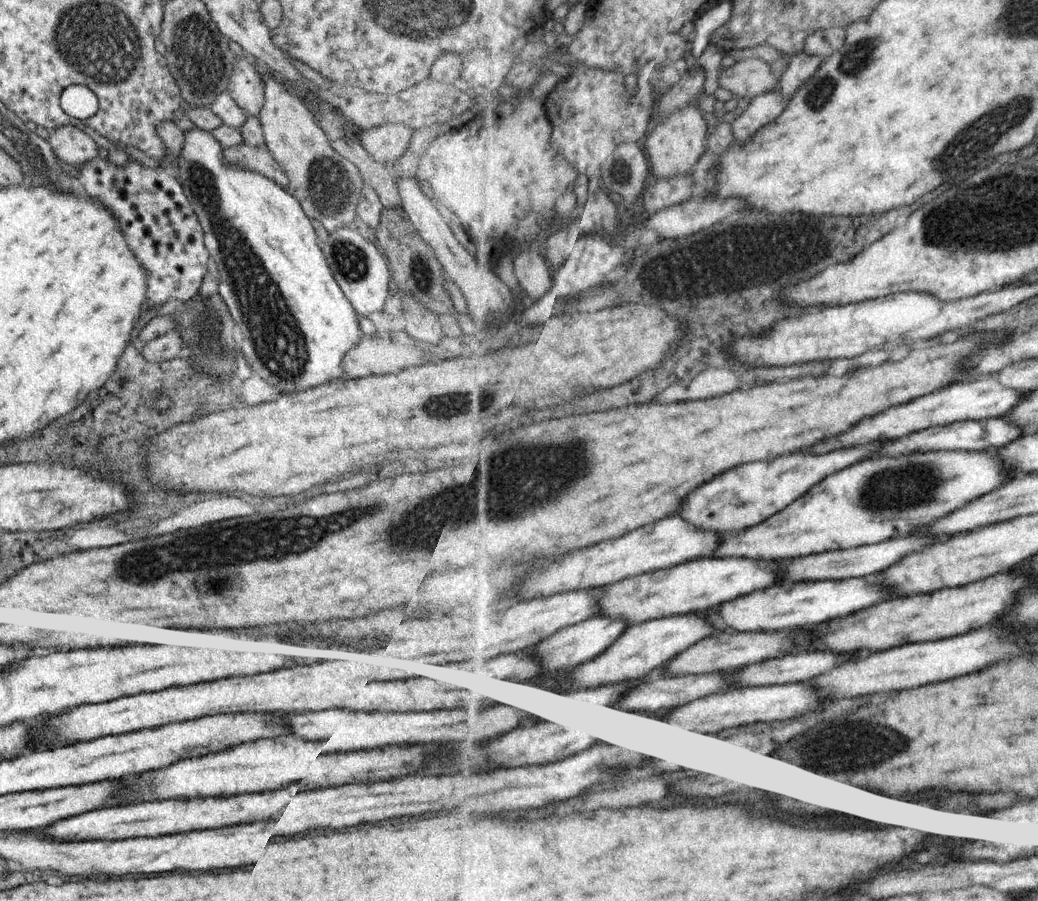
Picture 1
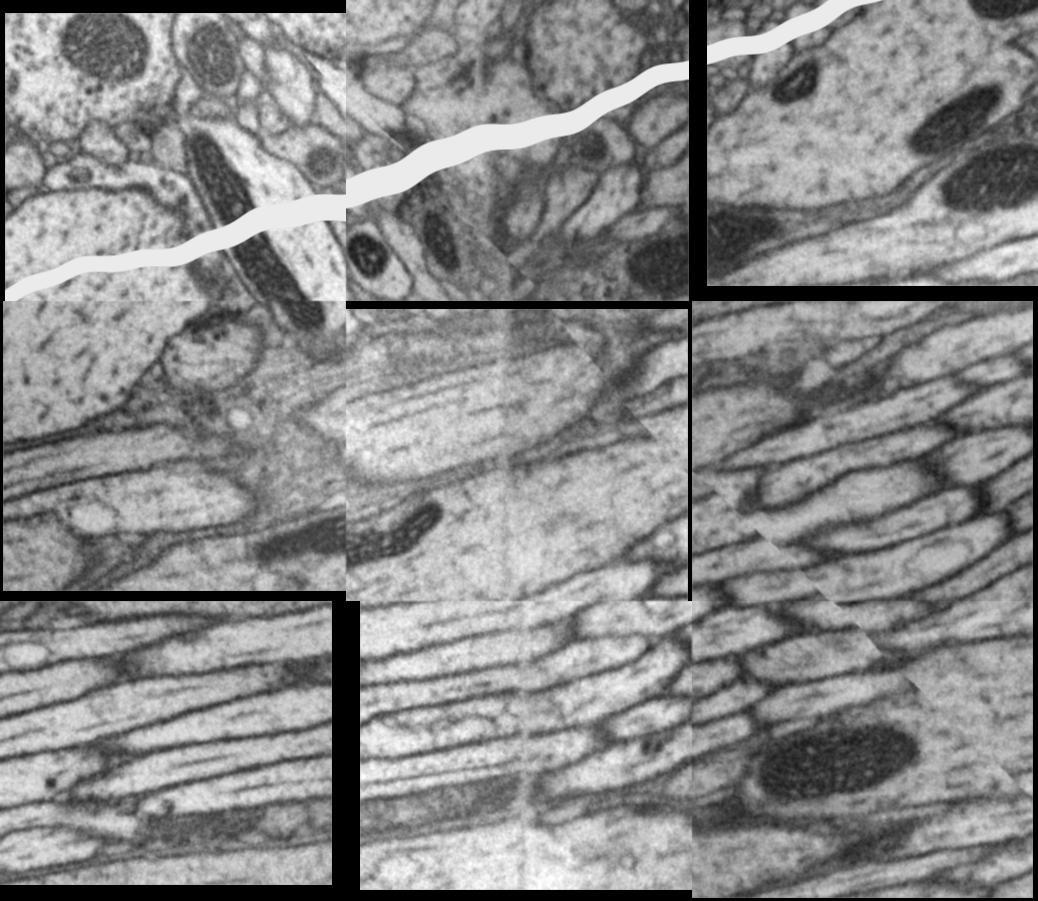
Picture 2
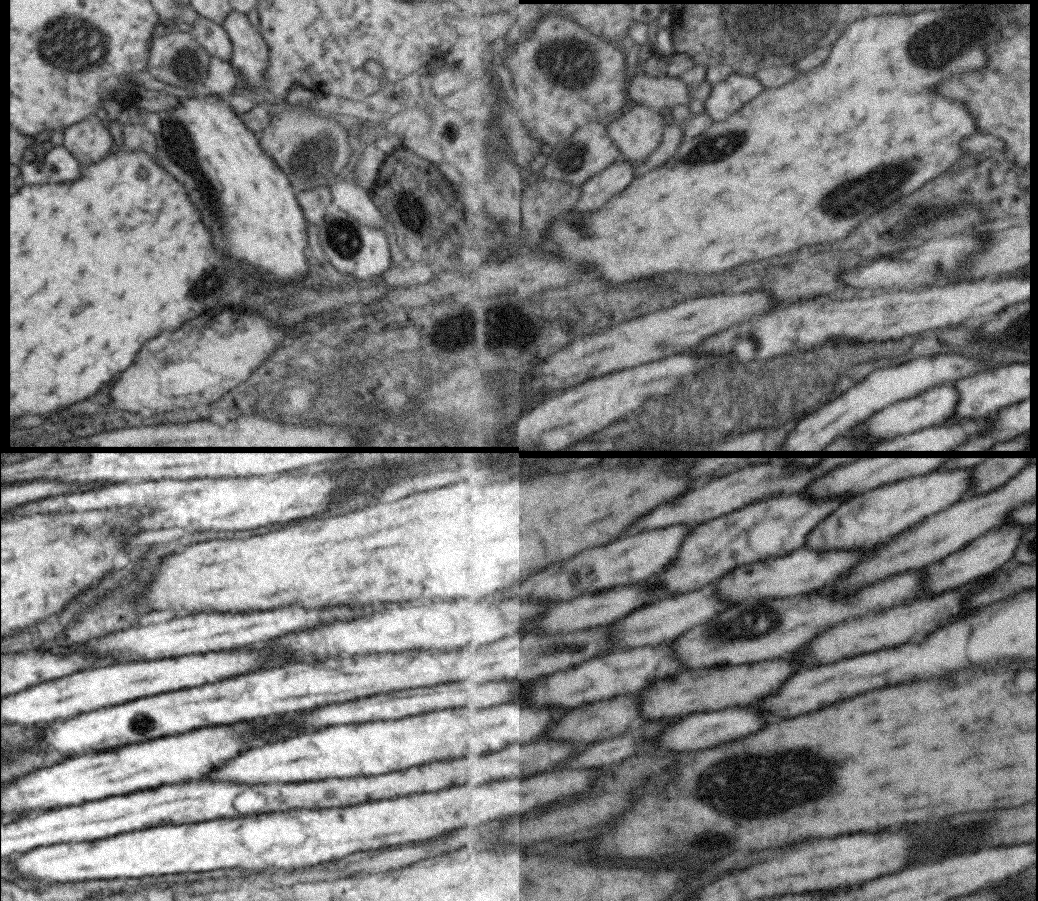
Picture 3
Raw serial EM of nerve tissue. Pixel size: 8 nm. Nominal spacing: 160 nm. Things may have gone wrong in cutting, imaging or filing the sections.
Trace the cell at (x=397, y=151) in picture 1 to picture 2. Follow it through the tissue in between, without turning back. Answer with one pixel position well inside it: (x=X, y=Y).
(x=394, y=85)

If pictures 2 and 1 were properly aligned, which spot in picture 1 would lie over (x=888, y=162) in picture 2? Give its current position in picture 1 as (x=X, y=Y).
(x=882, y=191)

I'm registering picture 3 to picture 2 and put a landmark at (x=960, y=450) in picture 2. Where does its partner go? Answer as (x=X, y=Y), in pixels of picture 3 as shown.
(x=941, y=478)

